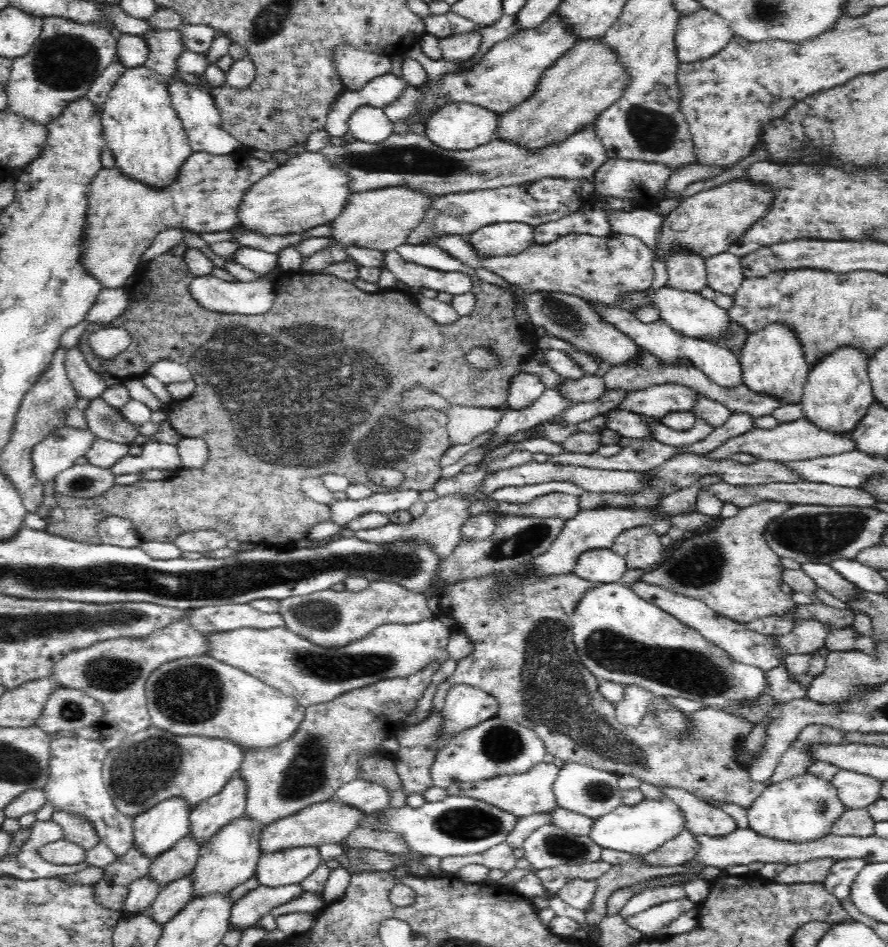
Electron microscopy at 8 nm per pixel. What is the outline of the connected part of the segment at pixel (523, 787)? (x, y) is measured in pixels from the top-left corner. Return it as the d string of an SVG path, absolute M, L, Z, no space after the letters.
M540 762L528 772L522 774L498 776L474 782L461 782L452 784L447 790L451 796L466 796L473 800L493 805L504 812L513 814L516 818L530 816L530 814L552 813L558 809L553 792L554 780L558 779L561 768L553 763Z

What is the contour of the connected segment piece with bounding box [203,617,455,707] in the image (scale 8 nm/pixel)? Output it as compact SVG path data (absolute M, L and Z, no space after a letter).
M437 617L414 624L386 623L364 638L336 648L318 646L285 626L269 629L240 627L203 635L209 646L207 654L212 658L259 678L307 707L334 700L379 680L413 675L432 661L443 663L449 658L446 645L454 631Z

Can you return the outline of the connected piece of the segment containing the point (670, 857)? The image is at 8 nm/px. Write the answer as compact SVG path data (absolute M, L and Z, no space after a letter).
M688 829L665 842L660 848L641 856L646 865L674 867L690 864L697 853L697 842Z

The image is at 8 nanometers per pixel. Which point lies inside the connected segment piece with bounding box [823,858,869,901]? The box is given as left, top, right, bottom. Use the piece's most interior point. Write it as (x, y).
(842, 874)

